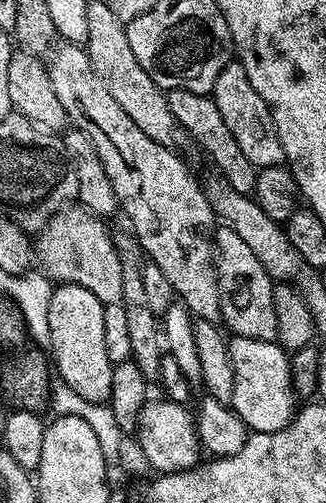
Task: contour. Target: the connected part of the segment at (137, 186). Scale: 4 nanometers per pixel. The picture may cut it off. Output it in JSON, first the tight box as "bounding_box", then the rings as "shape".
{"bounding_box":[47,45,220,323],"shape":[[[84,45],[59,46],[47,58],[51,85],[59,95],[59,104],[63,104],[66,119],[91,136],[91,144],[95,144],[103,168],[107,168],[107,180],[111,180],[111,188],[115,188],[120,213],[129,217],[132,233],[144,257],[167,275],[180,305],[186,306],[194,319],[220,323],[219,280],[212,240],[215,215],[206,187],[197,183],[180,153],[151,140],[151,136],[115,104],[115,96],[107,92],[107,84],[95,76]]]}

